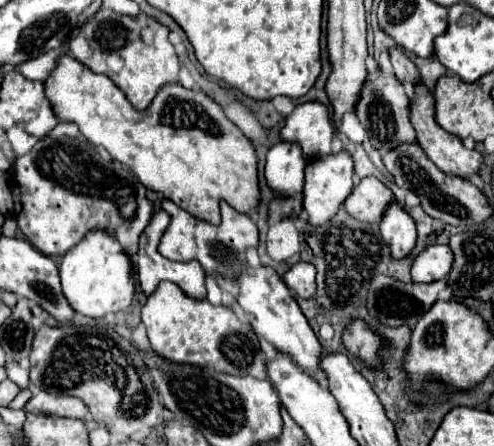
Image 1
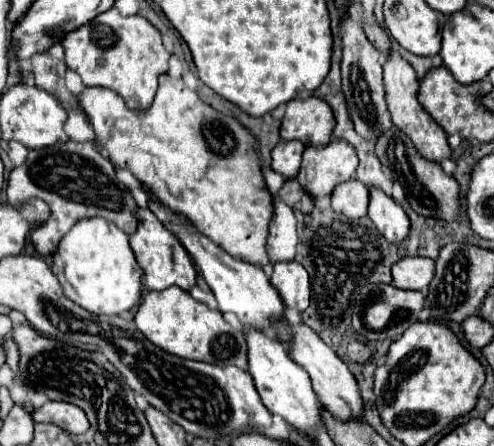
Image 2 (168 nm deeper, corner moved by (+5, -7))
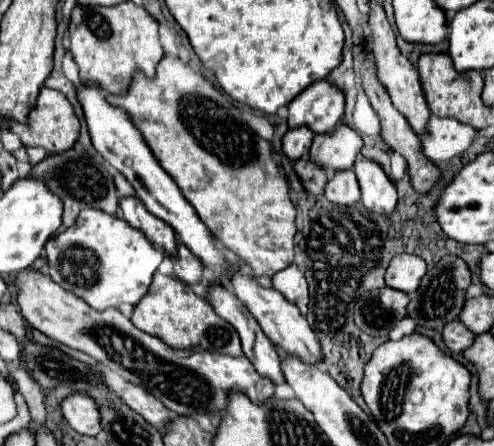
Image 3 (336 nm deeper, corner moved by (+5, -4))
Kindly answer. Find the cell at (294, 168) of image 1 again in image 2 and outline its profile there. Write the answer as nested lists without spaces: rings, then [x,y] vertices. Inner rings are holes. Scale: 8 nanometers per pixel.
[[[297,139],[293,141],[279,141],[277,147],[273,149],[271,157],[273,157],[273,171],[281,173],[285,179],[293,179],[297,177],[297,171],[301,167],[301,155],[303,155],[305,145]]]

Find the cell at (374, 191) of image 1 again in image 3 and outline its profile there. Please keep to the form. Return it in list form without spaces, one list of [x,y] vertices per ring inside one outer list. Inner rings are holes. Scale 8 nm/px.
[[[343,170],[337,172],[331,182],[327,182],[325,186],[325,198],[333,204],[341,204],[341,206],[349,206],[359,202],[359,184],[355,178],[353,170]]]

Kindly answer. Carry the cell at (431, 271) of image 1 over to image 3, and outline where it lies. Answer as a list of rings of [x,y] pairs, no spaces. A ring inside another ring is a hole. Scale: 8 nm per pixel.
[[[413,254],[395,256],[385,272],[385,284],[389,288],[397,288],[401,292],[415,292],[419,288],[421,278],[427,272],[425,260]]]

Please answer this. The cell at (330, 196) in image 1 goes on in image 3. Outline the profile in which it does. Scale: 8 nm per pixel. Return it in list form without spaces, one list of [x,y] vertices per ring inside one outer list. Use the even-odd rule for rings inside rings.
[[[339,122],[331,132],[317,134],[313,138],[309,160],[321,164],[321,168],[325,168],[325,172],[329,172],[331,176],[339,170],[353,168],[357,156],[361,154],[361,148],[363,148],[361,136],[347,124]]]

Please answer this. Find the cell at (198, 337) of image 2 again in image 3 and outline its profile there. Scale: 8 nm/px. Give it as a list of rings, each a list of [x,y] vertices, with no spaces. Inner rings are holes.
[[[155,272],[153,282],[149,286],[149,292],[145,298],[135,306],[131,322],[139,328],[145,330],[147,334],[153,334],[171,348],[185,350],[185,348],[203,348],[207,352],[221,352],[229,356],[243,356],[239,336],[235,328],[221,320],[215,312],[213,306],[199,298],[189,284],[177,282],[171,276],[163,276],[161,272]]]

